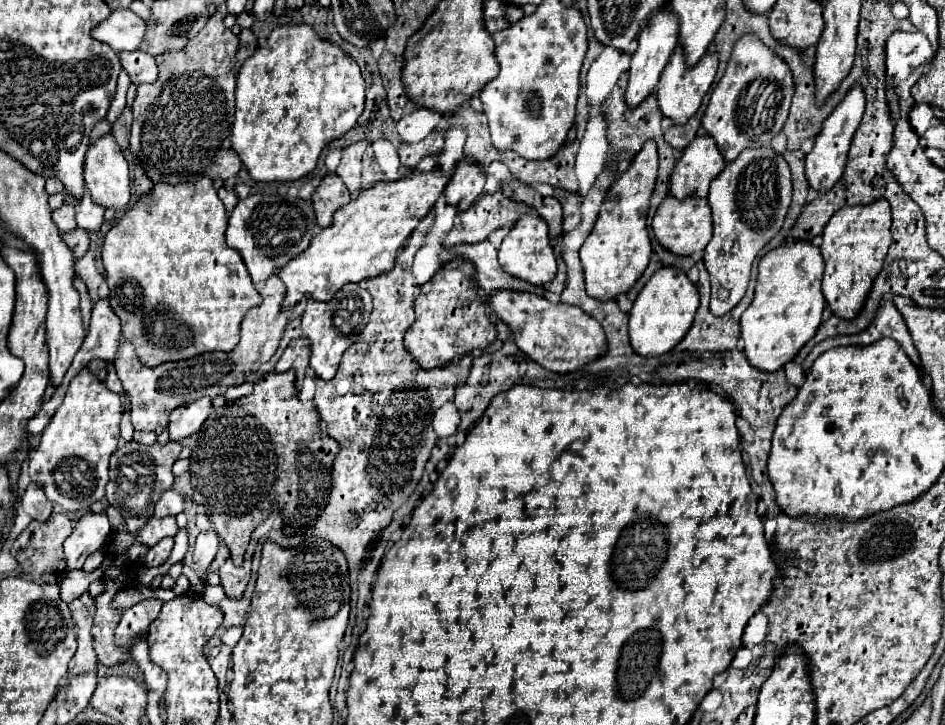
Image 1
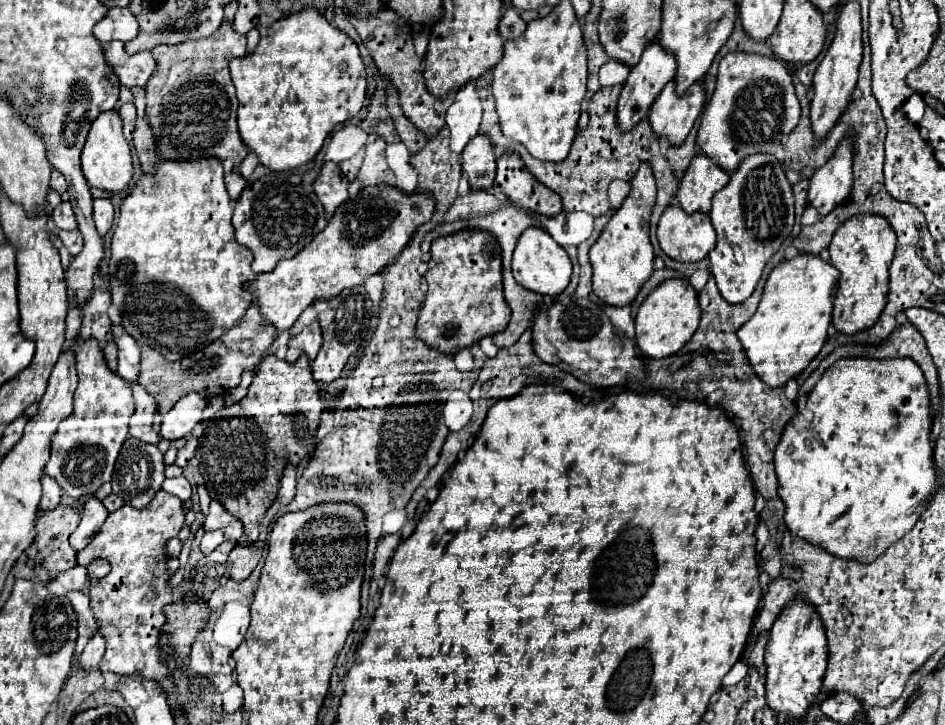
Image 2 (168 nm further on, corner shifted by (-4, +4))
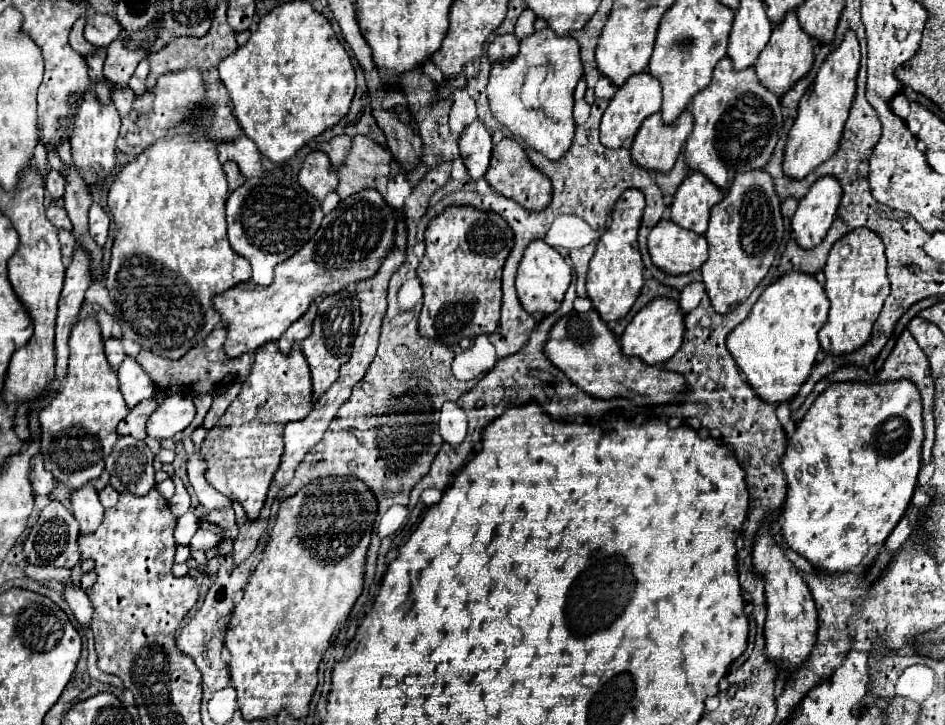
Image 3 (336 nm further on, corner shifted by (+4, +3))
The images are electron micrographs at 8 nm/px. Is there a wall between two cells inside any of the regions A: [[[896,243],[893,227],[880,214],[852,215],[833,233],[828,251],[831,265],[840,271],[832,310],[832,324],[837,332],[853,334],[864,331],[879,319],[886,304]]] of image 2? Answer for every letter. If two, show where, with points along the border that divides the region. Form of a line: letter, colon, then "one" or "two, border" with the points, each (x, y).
A: one

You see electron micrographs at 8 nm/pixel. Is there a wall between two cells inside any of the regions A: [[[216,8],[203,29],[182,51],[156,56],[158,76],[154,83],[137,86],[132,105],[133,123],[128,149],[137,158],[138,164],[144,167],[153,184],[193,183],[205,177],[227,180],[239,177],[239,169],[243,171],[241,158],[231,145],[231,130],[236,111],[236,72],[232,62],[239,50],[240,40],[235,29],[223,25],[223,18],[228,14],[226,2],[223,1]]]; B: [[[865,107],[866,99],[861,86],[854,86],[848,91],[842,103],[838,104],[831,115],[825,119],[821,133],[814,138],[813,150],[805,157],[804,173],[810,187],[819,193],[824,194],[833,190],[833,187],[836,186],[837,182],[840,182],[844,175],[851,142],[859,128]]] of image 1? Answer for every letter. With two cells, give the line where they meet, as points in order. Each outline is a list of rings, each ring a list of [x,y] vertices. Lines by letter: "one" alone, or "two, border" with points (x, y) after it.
A: one
B: one

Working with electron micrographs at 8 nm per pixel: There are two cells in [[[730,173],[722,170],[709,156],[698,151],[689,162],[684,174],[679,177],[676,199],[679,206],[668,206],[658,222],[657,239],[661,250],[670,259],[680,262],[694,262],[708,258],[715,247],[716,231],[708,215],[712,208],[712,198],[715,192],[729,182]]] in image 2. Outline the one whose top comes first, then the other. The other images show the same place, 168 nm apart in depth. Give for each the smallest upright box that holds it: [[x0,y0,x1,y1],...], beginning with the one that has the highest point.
[[676,151,730,213],[657,206,716,262]]

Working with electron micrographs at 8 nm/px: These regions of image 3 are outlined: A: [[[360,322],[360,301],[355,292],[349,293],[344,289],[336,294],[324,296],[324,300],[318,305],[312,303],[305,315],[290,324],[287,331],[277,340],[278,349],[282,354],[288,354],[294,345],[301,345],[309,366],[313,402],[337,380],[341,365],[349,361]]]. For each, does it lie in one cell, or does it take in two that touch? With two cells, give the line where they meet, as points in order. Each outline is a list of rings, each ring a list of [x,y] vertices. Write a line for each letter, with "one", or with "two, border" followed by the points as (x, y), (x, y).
A: two, border (318, 305), (311, 324), (311, 331), (301, 345)

